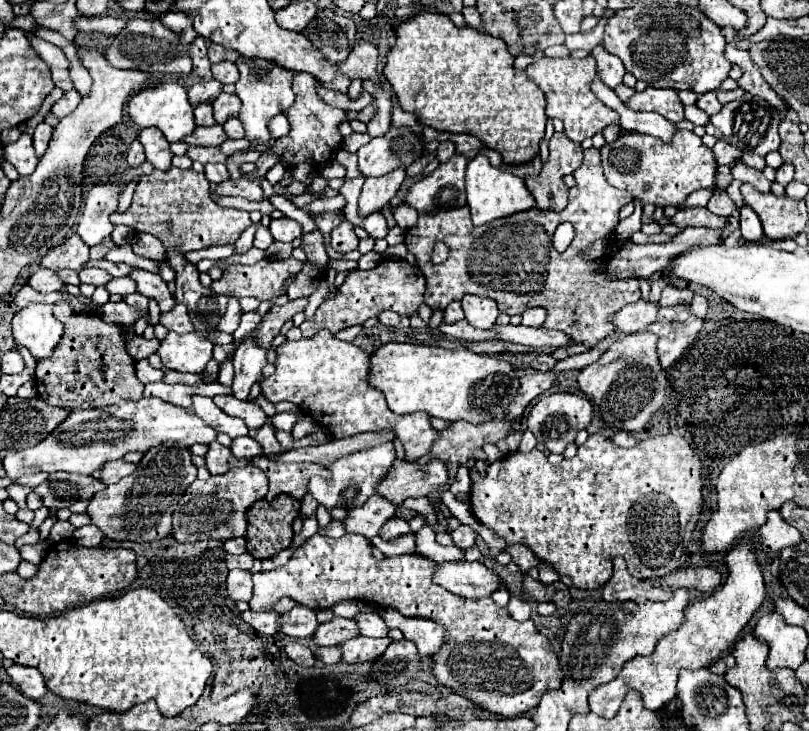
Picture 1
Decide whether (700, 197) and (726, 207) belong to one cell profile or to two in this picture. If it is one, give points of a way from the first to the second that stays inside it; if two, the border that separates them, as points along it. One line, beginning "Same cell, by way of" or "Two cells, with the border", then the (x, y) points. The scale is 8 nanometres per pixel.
Two cells, with the border (706, 207), (708, 205), (708, 202), (710, 201), (710, 198), (713, 196), (714, 188)

